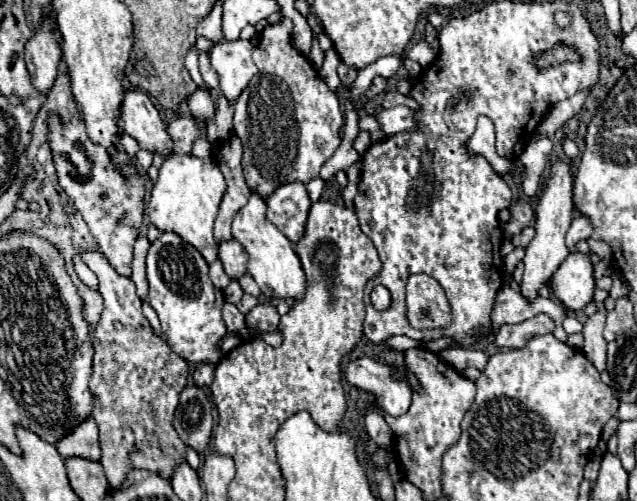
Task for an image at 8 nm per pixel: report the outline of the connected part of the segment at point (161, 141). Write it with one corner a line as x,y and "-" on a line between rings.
126,91
120,113
120,129
132,135
140,149
158,153
164,159
172,155
172,137
166,131
166,123
144,91

